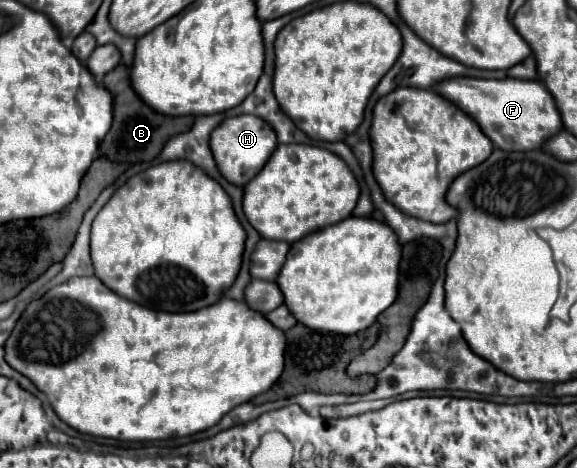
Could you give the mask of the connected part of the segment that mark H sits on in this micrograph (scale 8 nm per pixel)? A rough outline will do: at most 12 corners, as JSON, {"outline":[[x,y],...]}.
{"outline":[[260,117],[224,119],[210,151],[228,183],[246,185],[276,145]]}

